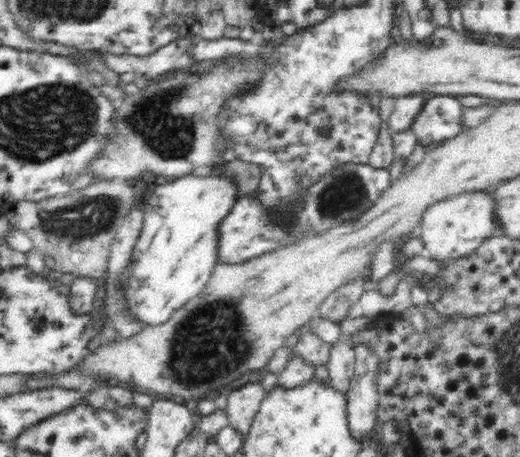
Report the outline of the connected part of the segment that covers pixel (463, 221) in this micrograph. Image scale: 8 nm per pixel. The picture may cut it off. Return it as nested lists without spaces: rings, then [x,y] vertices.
[[[488,191],[465,192],[449,199],[432,203],[420,217],[414,233],[424,244],[424,254],[431,260],[445,262],[459,260],[471,254],[486,239],[492,237],[497,229],[497,220],[492,215],[494,201]]]

